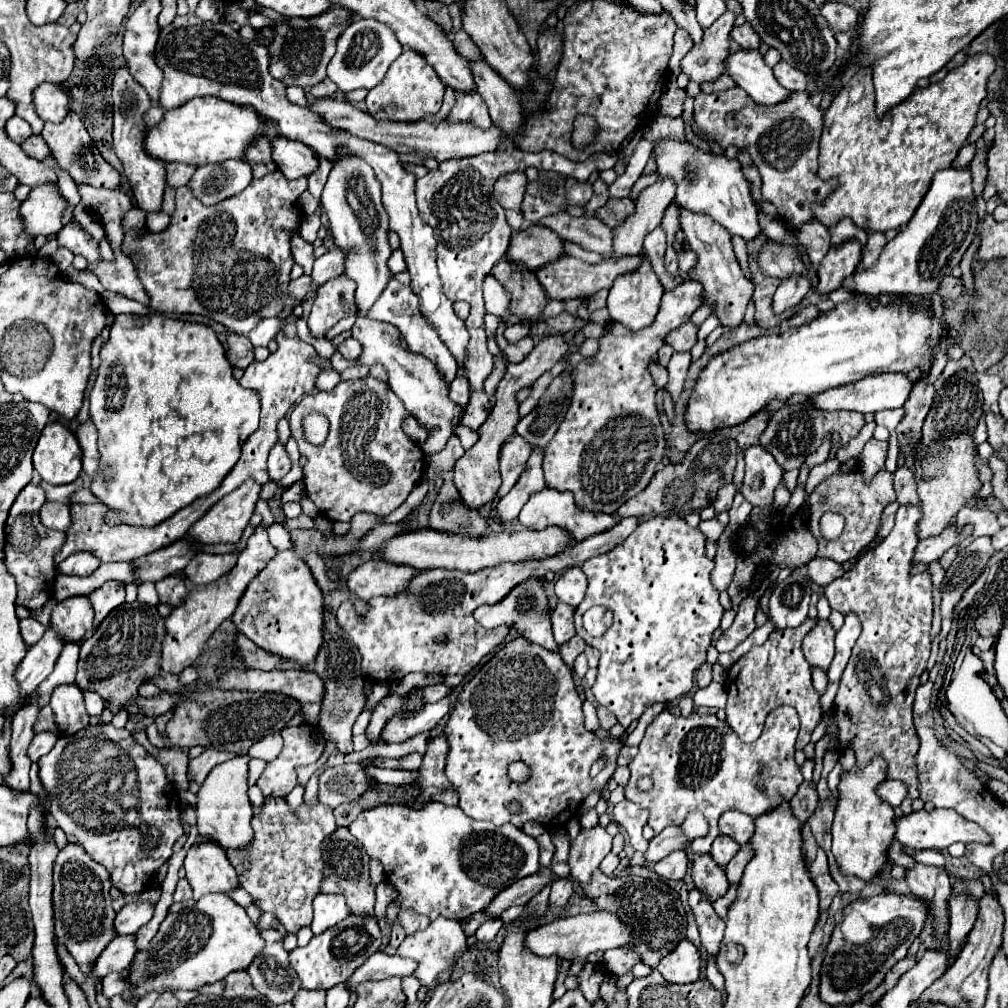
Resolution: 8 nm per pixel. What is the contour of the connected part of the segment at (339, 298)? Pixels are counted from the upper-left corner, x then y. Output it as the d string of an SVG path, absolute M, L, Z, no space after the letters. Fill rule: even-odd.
M337 276L319 286L307 322L313 338L325 338L327 330L331 330L341 318L357 312L353 290L353 282L349 282L345 276Z

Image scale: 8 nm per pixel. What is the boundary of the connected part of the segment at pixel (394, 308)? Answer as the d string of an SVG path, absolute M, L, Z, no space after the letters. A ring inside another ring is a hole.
M391 280L389 286L385 288L385 292L381 294L381 298L377 300L377 304L373 306L373 310L369 310L369 318L375 320L383 320L383 322L391 322L395 324L401 334L407 340L407 346L411 350L419 350L421 354L425 354L431 362L437 362L437 366L441 366L441 370L445 370L445 378L449 378L449 382L455 378L457 372L457 362L453 358L453 354L449 354L449 348L443 344L443 340L439 338L437 330L431 326L431 322L423 316L423 312L419 310L419 302L417 302L417 294L413 294L413 290L409 286L399 284L397 280Z

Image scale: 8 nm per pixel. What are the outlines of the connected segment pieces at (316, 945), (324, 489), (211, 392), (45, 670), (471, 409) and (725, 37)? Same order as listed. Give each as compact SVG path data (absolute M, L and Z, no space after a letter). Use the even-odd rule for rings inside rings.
M349 914L345 920L335 924L333 928L327 928L323 934L313 936L311 942L303 948L295 948L289 952L289 962L297 970L303 988L307 990L329 990L341 982L341 978L347 978L369 954L379 952L381 948L381 928L373 916L357 916Z
M371 376L363 380L341 382L331 392L309 394L295 406L295 410L289 416L289 424L293 436L297 438L299 452L307 456L307 464L303 466L305 496L315 502L315 506L321 510L323 516L327 516L333 522L349 522L357 512L373 512L377 516L389 516L395 508L399 508L405 502L411 488L421 480L425 462L423 450L401 430L401 422L407 416L409 412L405 410L403 402L391 392L391 388ZM311 412L319 412L329 420L329 434L321 446L315 446L305 440L303 420Z
M117 314L107 342L101 346L101 366L99 366L99 376L97 382L91 390L91 420L99 432L99 452L101 452L101 474L91 482L91 492L101 500L101 504L113 508L119 512L115 520L107 520L109 524L117 522L129 522L137 526L155 526L157 522L163 522L165 518L173 516L177 510L189 506L193 500L213 492L219 484L221 478L235 466L241 446L245 438L257 428L259 422L259 408L261 408L261 396L255 390L241 388L241 384L233 378L233 366L229 364L225 356L225 348L221 346L217 334L213 332L211 326L205 326L201 322L187 322L187 320L177 320L165 314Z
M51 626L43 634L43 638L33 644L21 662L21 670L17 670L17 680L25 694L31 694L55 668L55 662L65 646L65 640Z
M471 392L471 400L465 408L465 414L463 414L463 426L471 428L471 430L479 430L479 426L487 420L489 416L489 398L485 392Z
M727 10L715 24L704 30L703 42L693 46L681 60L681 72L697 84L715 80L725 72L725 58L729 54L729 32L735 22L735 12Z

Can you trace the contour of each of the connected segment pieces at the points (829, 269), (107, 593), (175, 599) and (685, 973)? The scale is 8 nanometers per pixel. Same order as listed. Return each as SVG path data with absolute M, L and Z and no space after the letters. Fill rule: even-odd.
M845 242L841 246L831 246L825 258L817 268L817 292L829 294L841 286L841 282L851 276L861 260L861 244L859 242Z
M109 580L103 586L99 586L97 590L93 590L89 594L89 600L93 604L95 610L95 626L101 624L101 620L117 606L121 606L125 602L125 582L117 582L117 580Z
M177 572L175 576L169 576L169 578L163 578L161 582L155 584L157 586L157 594L159 594L159 600L165 602L165 604L171 604L171 606L179 606L183 604L189 594L189 588L187 588L187 580L181 572Z
M683 940L673 952L661 958L657 970L671 984L691 984L699 980L699 964L699 950L689 940Z

